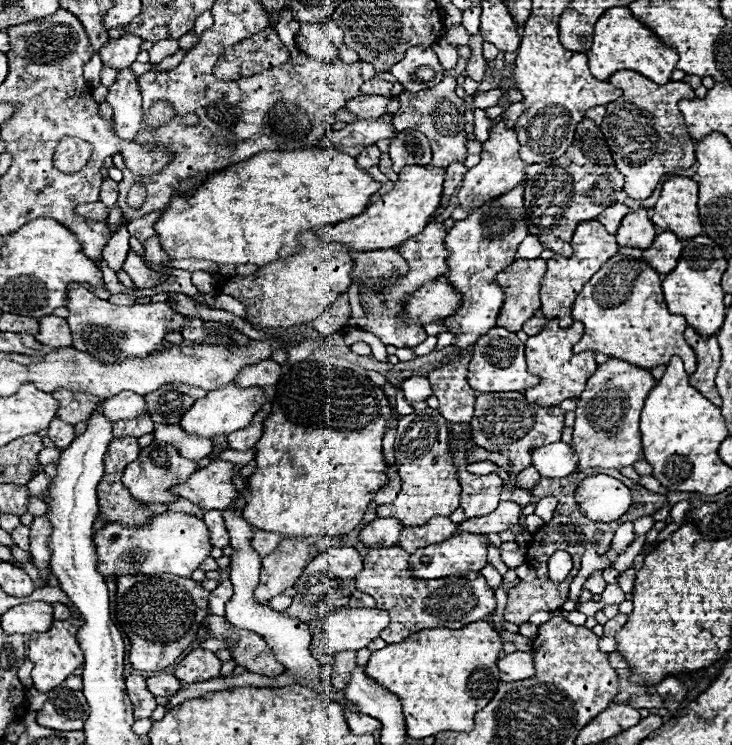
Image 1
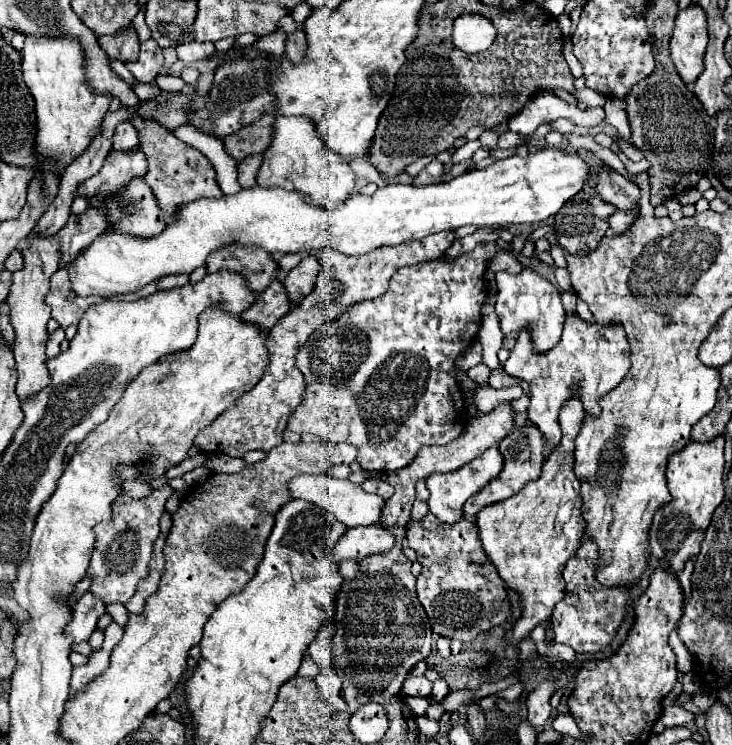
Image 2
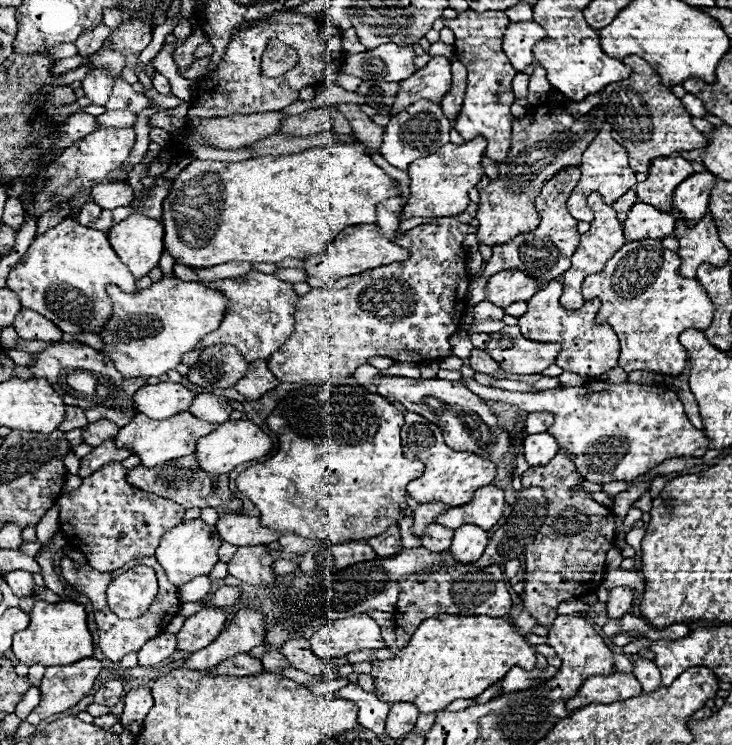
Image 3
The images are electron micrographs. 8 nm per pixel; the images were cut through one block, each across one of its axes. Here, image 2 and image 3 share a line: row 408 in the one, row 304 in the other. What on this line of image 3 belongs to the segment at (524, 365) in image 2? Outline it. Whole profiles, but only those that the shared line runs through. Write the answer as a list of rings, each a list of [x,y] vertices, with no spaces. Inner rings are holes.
[[[552,280],[542,290],[538,290],[528,300],[528,312],[520,316],[518,326],[524,338],[534,342],[558,342],[562,344],[562,354],[556,358],[556,366],[560,366],[566,372],[586,376],[586,378],[598,378],[600,374],[608,372],[616,366],[618,360],[618,336],[610,326],[598,326],[594,320],[600,312],[600,302],[586,302],[580,310],[564,310],[560,306],[560,294],[562,284],[558,280]]]

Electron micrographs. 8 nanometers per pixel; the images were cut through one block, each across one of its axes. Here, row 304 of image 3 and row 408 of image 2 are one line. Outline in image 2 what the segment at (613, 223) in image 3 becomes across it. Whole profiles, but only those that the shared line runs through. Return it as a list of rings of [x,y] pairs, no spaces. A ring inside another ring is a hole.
[[[572,398],[560,410],[562,442],[544,460],[540,478],[536,482],[528,482],[516,496],[486,506],[486,510],[478,512],[476,516],[486,554],[496,564],[504,584],[520,594],[520,620],[516,620],[512,628],[504,632],[506,644],[510,646],[518,646],[534,630],[534,626],[550,618],[554,606],[564,598],[566,584],[562,570],[582,544],[584,520],[580,514],[580,482],[572,472],[574,438],[578,436],[582,422],[582,402]]]

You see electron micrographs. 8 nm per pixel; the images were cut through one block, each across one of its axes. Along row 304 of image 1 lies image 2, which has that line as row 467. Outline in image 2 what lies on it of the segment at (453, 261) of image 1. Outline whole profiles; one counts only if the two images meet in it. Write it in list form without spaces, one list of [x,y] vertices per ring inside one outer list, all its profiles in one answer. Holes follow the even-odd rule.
[[[490,448],[486,452],[482,452],[478,458],[474,458],[474,462],[468,462],[466,466],[462,466],[462,470],[454,470],[450,474],[432,474],[426,478],[426,486],[430,490],[430,498],[428,498],[428,508],[432,514],[438,516],[438,520],[442,518],[442,522],[456,522],[458,518],[464,516],[462,506],[464,502],[476,494],[478,490],[482,490],[482,486],[486,486],[490,480],[494,480],[500,470],[504,466],[504,458],[500,454],[498,448]]]

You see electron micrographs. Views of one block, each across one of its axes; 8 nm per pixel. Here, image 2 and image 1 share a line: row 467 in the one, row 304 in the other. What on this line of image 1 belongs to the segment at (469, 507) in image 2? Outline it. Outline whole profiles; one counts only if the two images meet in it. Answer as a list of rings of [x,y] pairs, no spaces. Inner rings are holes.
[[[514,260],[496,276],[504,290],[504,306],[498,314],[498,324],[508,332],[518,332],[522,324],[534,316],[540,304],[540,282],[546,274],[546,260]]]

